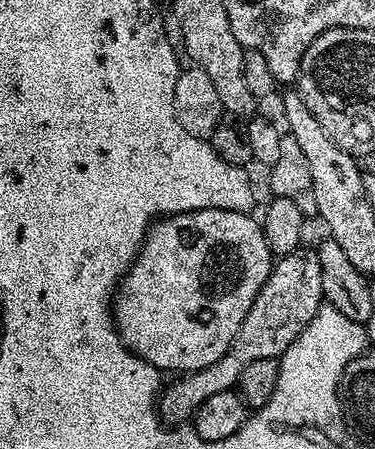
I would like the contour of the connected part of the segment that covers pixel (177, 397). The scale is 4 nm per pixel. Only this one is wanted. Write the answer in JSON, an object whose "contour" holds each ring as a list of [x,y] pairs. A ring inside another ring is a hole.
{"contour":[[[300,248],[291,254],[284,254],[274,263],[269,280],[257,292],[257,300],[253,300],[253,308],[249,308],[249,316],[245,316],[245,324],[231,341],[229,352],[217,360],[217,364],[209,364],[209,368],[201,368],[194,372],[184,373],[176,382],[162,387],[157,409],[167,424],[183,424],[194,415],[199,405],[209,396],[217,396],[217,392],[232,389],[238,383],[241,372],[253,360],[278,358],[301,336],[301,332],[313,320],[313,316],[324,305],[323,281],[321,280],[321,260],[314,249]]]}

